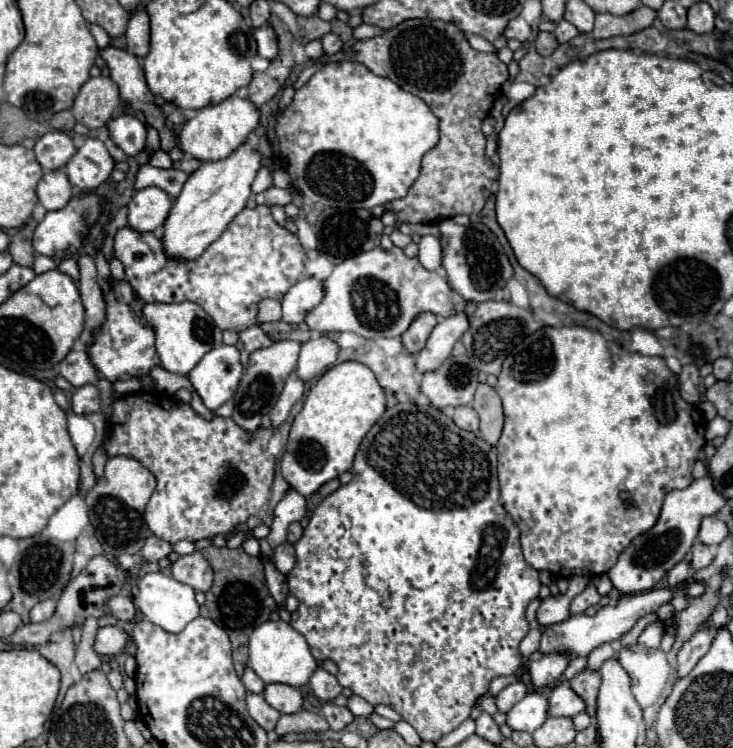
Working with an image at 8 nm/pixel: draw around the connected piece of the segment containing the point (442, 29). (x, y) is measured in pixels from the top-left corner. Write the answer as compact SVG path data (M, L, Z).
M411 19L403 21L401 25L385 31L379 37L357 41L355 47L355 59L369 67L375 75L387 77L393 83L397 83L401 89L421 97L435 117L439 119L441 139L439 143L425 153L421 175L411 185L407 197L391 201L391 211L397 215L395 227L403 223L439 223L441 219L451 219L455 215L479 215L479 211L485 205L485 199L491 193L491 185L499 175L499 167L485 157L485 135L481 131L481 121L489 115L493 101L501 95L501 89L505 81L509 79L507 65L499 61L497 53L479 53L475 51L463 31L455 23L445 21L429 21L429 19Z

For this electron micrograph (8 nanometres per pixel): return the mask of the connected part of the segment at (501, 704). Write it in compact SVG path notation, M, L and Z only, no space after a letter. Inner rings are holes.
M521 681L511 683L511 685L505 687L499 695L495 695L497 709L499 709L501 713L507 713L507 711L509 711L517 701L521 701L525 695L527 695L527 687L525 687Z

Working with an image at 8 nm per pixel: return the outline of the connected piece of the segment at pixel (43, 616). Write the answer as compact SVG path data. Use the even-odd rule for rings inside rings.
M47 599L47 601L41 601L37 603L29 617L31 617L31 623L41 623L41 621L47 621L47 617L51 617L51 613L55 613L55 605L57 605L57 599Z

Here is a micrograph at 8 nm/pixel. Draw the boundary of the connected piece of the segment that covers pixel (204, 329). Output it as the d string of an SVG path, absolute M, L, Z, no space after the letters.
M147 303L141 311L145 321L155 331L155 349L161 359L161 365L167 371L187 375L207 351L221 345L221 329L197 303Z

